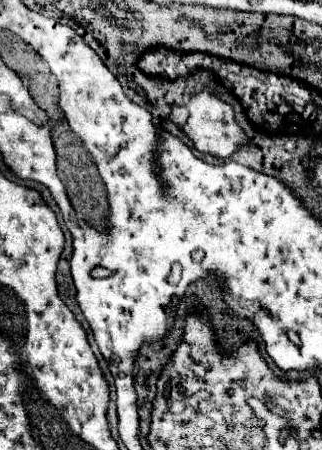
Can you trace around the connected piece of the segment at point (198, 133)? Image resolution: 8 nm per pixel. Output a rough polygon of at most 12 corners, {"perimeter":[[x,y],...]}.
{"perimeter":[[208,89],[168,119],[198,151],[230,157],[248,141]]}

